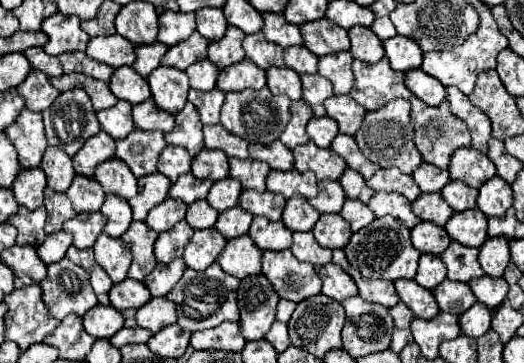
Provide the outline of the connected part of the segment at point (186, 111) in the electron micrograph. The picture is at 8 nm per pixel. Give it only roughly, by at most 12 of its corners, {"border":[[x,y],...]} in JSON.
{"border":[[187,102],[175,114],[167,144],[183,146],[195,158],[203,146],[197,108]]}

